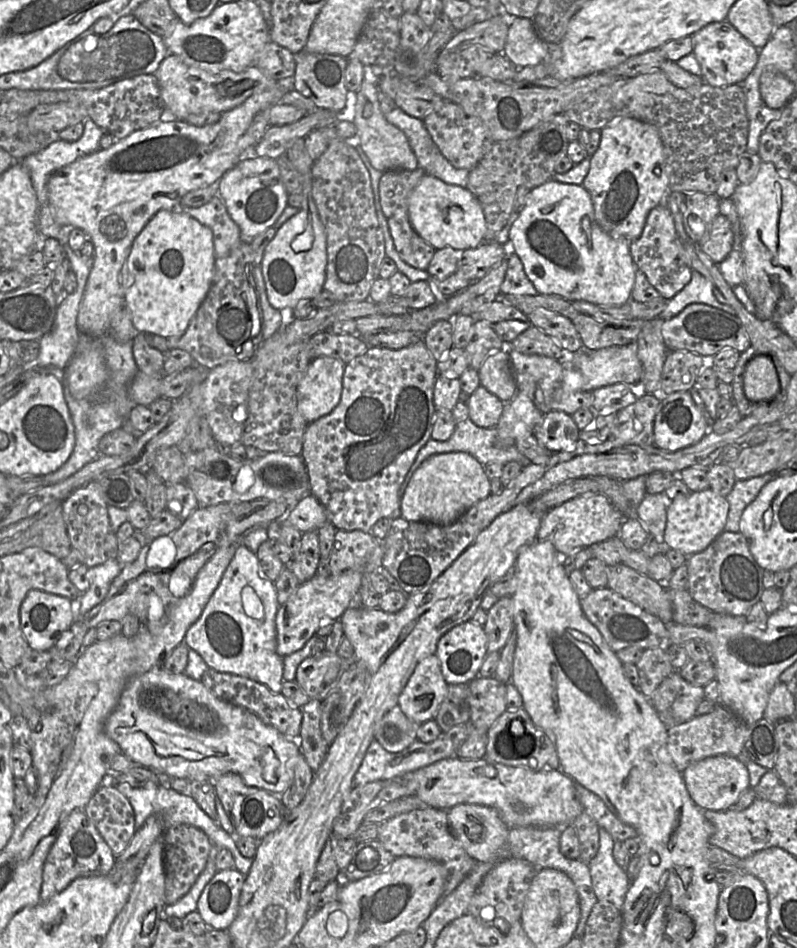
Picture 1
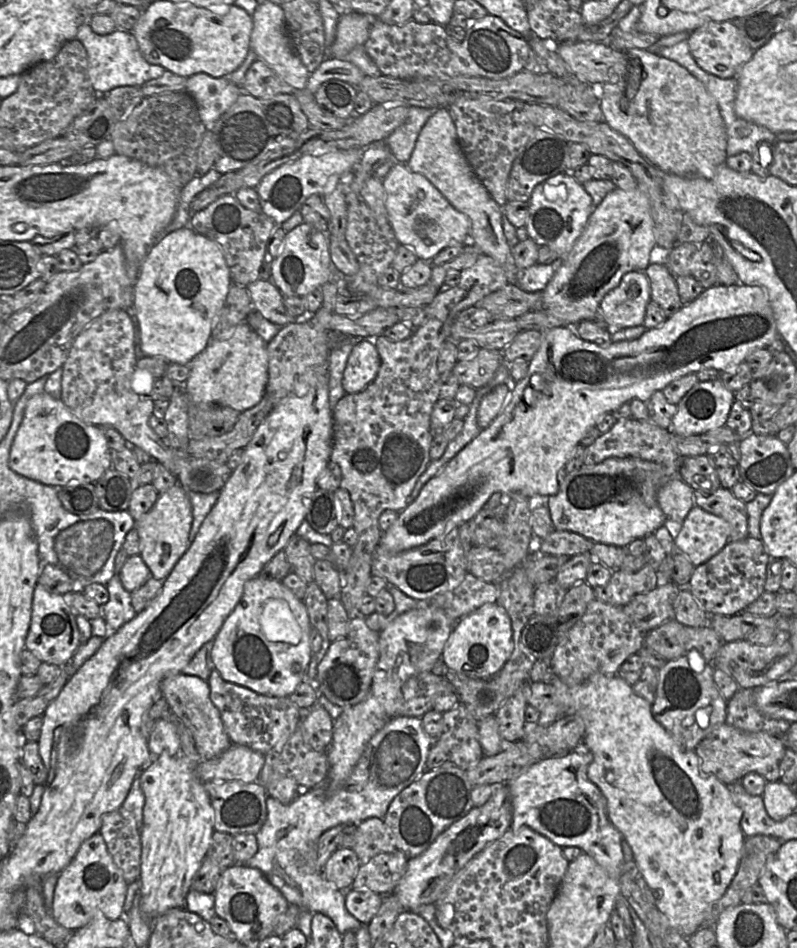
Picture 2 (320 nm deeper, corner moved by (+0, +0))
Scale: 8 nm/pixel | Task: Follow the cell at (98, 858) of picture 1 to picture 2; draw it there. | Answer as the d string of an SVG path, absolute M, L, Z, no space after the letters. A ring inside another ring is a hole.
M98 832L82 843L73 860L59 873L52 915L60 925L73 931L89 924L96 915L118 920L123 913L127 890L124 875L115 863L104 837Z

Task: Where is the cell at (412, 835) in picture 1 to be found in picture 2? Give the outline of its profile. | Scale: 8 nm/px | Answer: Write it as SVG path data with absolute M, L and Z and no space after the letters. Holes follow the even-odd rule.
M368 818L357 826L352 849L361 865L376 855L397 850L395 836L381 818Z

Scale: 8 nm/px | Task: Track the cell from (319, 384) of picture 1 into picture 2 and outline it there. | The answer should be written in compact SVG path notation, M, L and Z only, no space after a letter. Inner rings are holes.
M365 339L353 344L343 372L342 386L348 394L364 390L375 379L380 368L375 339Z

